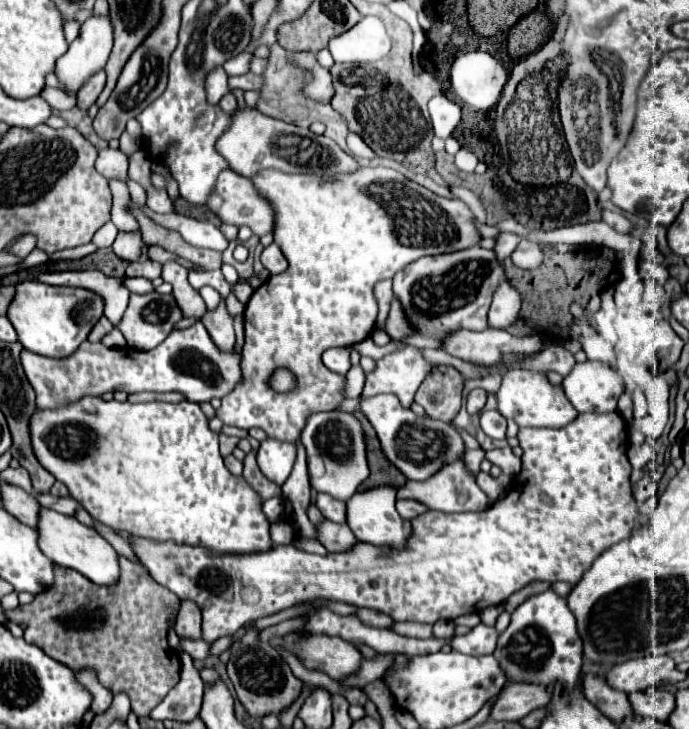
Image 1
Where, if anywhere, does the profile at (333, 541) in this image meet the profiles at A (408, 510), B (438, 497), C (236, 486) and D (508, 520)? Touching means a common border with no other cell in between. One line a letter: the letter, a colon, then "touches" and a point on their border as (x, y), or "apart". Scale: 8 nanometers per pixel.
A: apart
B: apart
C: apart
D: touches (344, 551)

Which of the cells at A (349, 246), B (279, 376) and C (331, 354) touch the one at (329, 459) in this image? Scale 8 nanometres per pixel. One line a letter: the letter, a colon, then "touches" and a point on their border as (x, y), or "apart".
A: touches (309, 416)
B: apart
C: apart

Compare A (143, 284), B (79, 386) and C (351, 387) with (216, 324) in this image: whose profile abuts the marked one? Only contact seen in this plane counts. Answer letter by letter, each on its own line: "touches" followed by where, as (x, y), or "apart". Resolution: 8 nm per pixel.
A: apart
B: touches (212, 338)
C: apart

